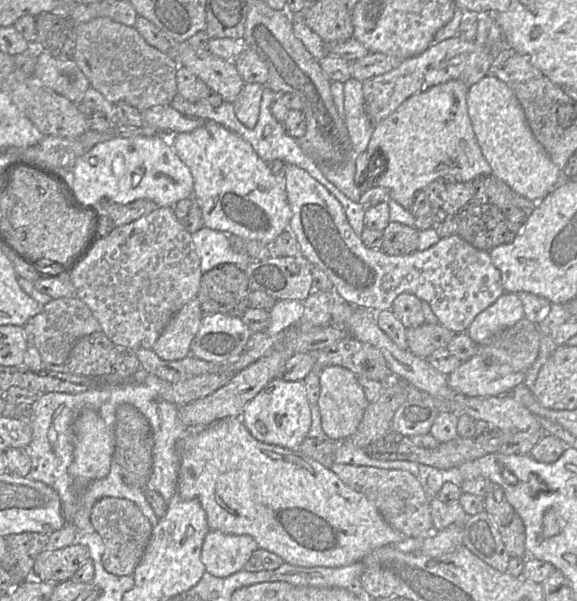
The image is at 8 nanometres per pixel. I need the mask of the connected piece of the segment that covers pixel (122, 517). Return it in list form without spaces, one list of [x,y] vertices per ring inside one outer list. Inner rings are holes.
[[[103,497],[92,507],[90,521],[104,544],[101,562],[104,569],[113,575],[133,575],[142,559],[152,534],[152,525],[135,503],[116,497]]]

